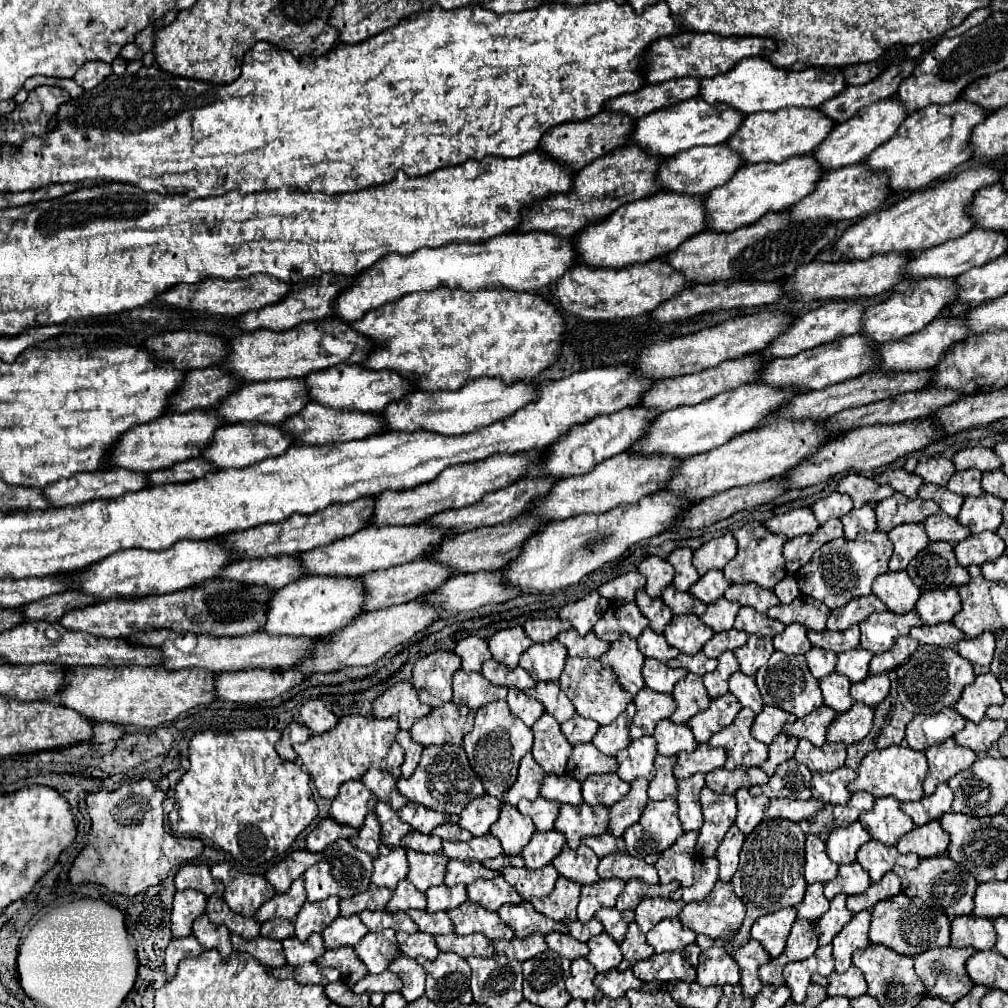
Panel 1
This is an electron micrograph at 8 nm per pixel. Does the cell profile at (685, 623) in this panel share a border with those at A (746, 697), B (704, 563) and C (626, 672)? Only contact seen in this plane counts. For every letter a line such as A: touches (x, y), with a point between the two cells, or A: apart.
A: apart
B: apart
C: apart

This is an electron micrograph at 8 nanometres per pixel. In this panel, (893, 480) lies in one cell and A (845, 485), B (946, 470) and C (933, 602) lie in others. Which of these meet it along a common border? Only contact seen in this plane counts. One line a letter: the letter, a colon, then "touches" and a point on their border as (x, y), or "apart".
A: touches (884, 484)
B: touches (919, 476)
C: apart

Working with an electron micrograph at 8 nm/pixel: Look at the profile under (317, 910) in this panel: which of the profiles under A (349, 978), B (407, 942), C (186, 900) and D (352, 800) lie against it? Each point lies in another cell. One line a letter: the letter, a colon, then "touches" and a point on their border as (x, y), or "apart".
A: apart
B: apart
C: apart
D: apart

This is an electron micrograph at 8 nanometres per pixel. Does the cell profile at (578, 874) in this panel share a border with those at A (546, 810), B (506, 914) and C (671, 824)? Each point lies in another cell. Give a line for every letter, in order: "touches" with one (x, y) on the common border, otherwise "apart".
A: apart
B: apart
C: apart

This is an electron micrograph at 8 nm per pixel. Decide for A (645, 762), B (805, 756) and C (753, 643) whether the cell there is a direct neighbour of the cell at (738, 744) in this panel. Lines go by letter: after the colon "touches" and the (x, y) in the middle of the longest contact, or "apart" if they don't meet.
A: apart
B: apart
C: apart

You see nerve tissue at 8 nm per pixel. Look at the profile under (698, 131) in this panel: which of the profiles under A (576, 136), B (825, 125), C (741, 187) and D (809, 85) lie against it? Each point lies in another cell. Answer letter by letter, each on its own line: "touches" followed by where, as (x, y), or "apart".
A: touches (631, 131)
B: touches (736, 130)
C: apart
D: touches (721, 104)

